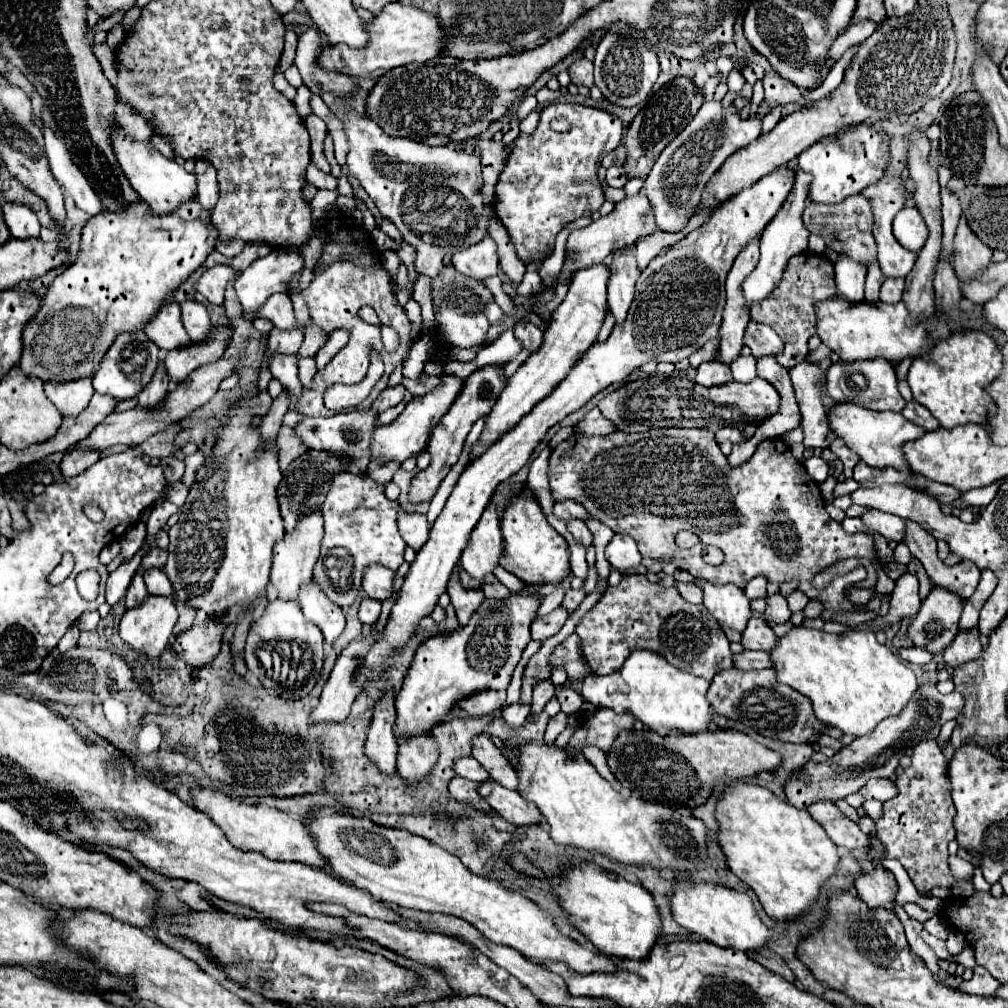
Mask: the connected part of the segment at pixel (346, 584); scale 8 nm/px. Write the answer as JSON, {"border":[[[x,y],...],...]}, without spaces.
{"border":[[[339,473],[331,481],[331,489],[323,503],[325,537],[321,541],[321,555],[313,569],[315,581],[323,593],[341,609],[351,607],[361,589],[363,569],[369,563],[381,563],[389,569],[397,569],[405,559],[405,541],[397,531],[399,503],[385,497],[383,485],[375,483],[369,475]]]}

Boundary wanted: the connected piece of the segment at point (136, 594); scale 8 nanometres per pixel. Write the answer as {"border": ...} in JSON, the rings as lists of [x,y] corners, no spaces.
{"border":[[[137,571],[135,577],[131,579],[129,589],[127,589],[125,603],[127,603],[129,609],[133,609],[133,607],[137,607],[145,597],[147,597],[147,589],[145,589],[145,583],[143,583],[143,577],[141,577],[141,571]]]}

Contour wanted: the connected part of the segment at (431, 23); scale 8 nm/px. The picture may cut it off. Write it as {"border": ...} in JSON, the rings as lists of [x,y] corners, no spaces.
{"border":[[[393,3],[383,7],[379,15],[375,15],[373,21],[365,23],[367,31],[371,31],[371,43],[363,49],[351,49],[343,45],[327,45],[319,53],[319,65],[325,71],[343,73],[349,77],[371,77],[377,79],[385,75],[387,71],[407,65],[407,63],[423,63],[427,59],[433,59],[439,55],[439,49],[443,47],[445,35],[435,15],[429,15],[421,9],[415,9],[407,3]]]}

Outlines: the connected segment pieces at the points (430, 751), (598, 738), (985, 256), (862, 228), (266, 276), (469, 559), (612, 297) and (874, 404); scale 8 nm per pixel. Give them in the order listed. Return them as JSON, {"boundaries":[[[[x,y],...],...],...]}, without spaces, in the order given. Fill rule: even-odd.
{"boundaries":[[[[431,733],[413,735],[411,739],[397,739],[397,771],[407,781],[421,781],[427,777],[437,763],[439,747]]],[[[599,709],[593,717],[583,719],[581,727],[569,739],[567,749],[581,749],[583,745],[595,745],[601,751],[609,751],[619,731],[633,729],[635,717],[631,713],[615,713],[611,709]]],[[[959,219],[955,239],[953,239],[953,267],[961,281],[973,277],[979,269],[985,269],[991,263],[993,251],[973,235],[967,219]]],[[[853,195],[847,197],[841,203],[835,205],[823,205],[823,203],[813,203],[809,201],[809,205],[805,207],[803,213],[803,223],[811,233],[817,233],[825,239],[827,247],[835,249],[837,253],[845,253],[847,257],[867,263],[871,259],[877,257],[877,247],[875,247],[875,239],[873,239],[873,213],[871,213],[871,205],[863,195]]],[[[271,251],[253,261],[237,279],[235,291],[245,313],[255,313],[273,293],[285,293],[287,283],[297,279],[305,263],[291,251]]],[[[489,503],[469,537],[467,549],[461,555],[461,565],[471,577],[483,579],[499,563],[501,553],[503,535],[499,527],[499,515],[495,503]]],[[[615,251],[611,263],[611,279],[607,283],[607,303],[617,319],[617,323],[625,321],[629,305],[633,301],[635,281],[639,279],[639,267],[633,251]]],[[[841,359],[833,363],[827,371],[827,393],[837,403],[857,403],[861,407],[873,409],[873,411],[903,411],[905,399],[897,391],[897,375],[895,367],[887,363],[887,359],[861,359],[855,363],[843,363]]]]}

